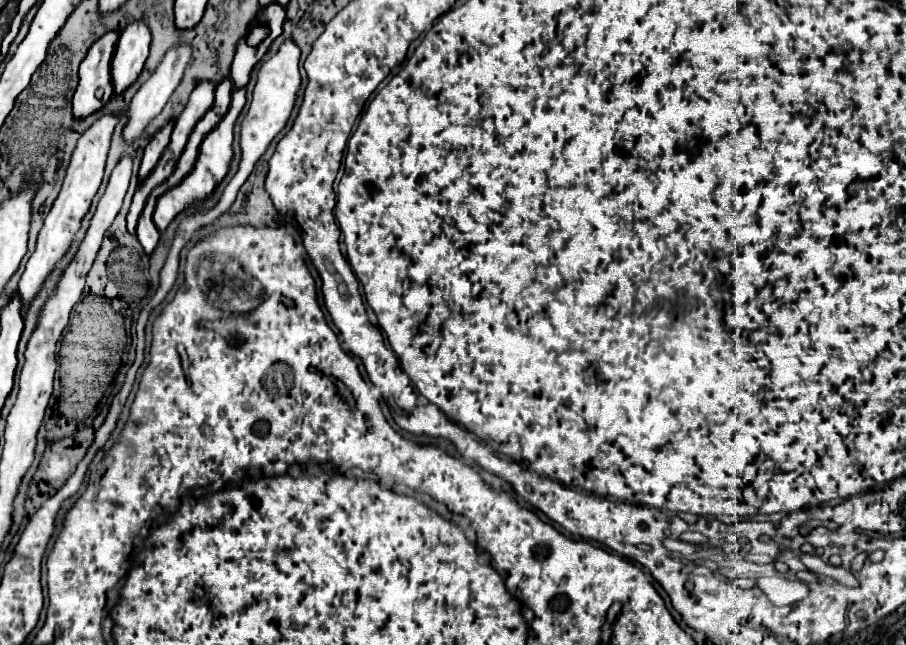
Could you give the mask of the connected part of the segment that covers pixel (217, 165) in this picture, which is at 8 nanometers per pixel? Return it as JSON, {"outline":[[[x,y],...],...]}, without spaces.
{"outline":[[[240,88],[240,90],[232,90],[232,102],[230,102],[230,110],[228,114],[222,118],[222,122],[204,138],[202,146],[200,146],[200,156],[192,168],[192,172],[176,186],[172,188],[170,192],[166,192],[164,196],[160,196],[158,204],[156,204],[156,210],[154,210],[154,224],[158,226],[160,232],[164,232],[168,228],[168,224],[180,214],[184,212],[186,208],[192,208],[192,206],[202,206],[204,200],[214,192],[214,188],[224,180],[224,176],[228,174],[230,170],[230,162],[234,158],[234,124],[236,124],[236,118],[240,116],[244,104],[246,104],[246,90]]]}

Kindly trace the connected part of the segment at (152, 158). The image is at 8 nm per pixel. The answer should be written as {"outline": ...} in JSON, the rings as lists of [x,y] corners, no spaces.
{"outline":[[[172,122],[168,126],[164,126],[152,140],[150,144],[146,146],[144,150],[144,156],[142,156],[142,164],[140,164],[140,172],[138,172],[138,178],[140,178],[140,184],[144,184],[144,180],[152,174],[152,168],[156,168],[156,164],[160,162],[160,156],[164,154],[164,148],[168,148],[168,140],[170,140],[170,134],[172,134]]]}

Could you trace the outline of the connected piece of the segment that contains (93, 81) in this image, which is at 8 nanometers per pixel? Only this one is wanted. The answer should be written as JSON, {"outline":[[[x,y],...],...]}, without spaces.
{"outline":[[[108,32],[88,50],[88,56],[80,64],[80,82],[72,98],[74,120],[84,120],[110,102],[114,94],[110,78],[110,60],[114,54],[116,40],[118,32]]]}

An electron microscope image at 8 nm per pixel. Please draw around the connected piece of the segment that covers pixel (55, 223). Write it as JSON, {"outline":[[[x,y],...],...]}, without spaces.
{"outline":[[[102,116],[78,140],[78,146],[76,146],[76,150],[70,158],[70,166],[68,166],[62,190],[60,190],[58,198],[54,200],[54,206],[52,206],[50,214],[44,220],[44,226],[38,234],[36,252],[30,256],[30,260],[26,264],[26,270],[22,274],[20,286],[18,286],[18,294],[20,294],[20,302],[22,302],[20,314],[22,314],[24,320],[26,320],[30,304],[34,302],[38,292],[42,290],[48,276],[54,272],[54,266],[68,254],[76,232],[82,226],[82,218],[86,216],[94,196],[98,194],[98,188],[100,188],[102,176],[104,176],[104,164],[106,164],[106,154],[108,154],[108,148],[110,148],[110,136],[114,132],[114,126],[116,126],[116,116]]]}

